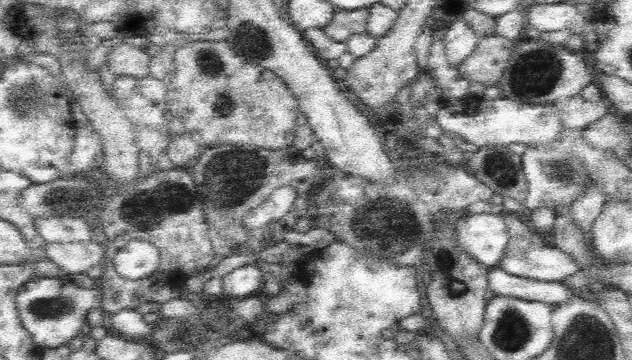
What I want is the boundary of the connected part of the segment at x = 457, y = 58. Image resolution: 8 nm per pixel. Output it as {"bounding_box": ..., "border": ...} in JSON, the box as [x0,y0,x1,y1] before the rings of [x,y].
{"bounding_box":[442,18,476,66],"border":[[[458,18],[456,22],[450,24],[442,44],[444,44],[444,54],[450,66],[460,66],[476,48],[476,32],[474,28],[470,28],[462,18]]]}

